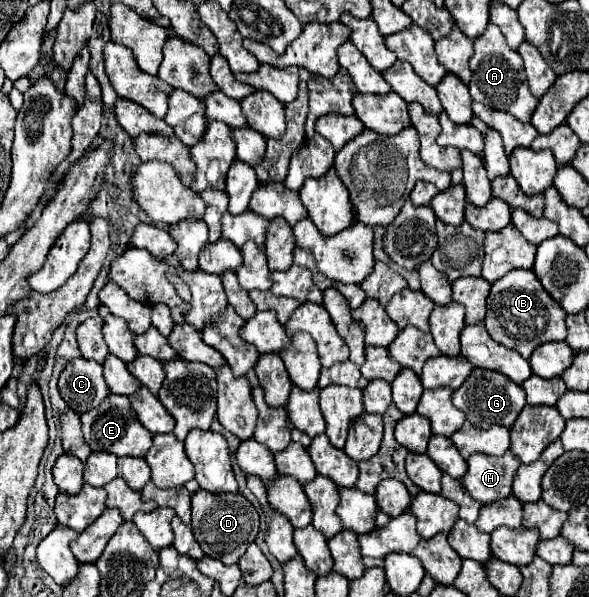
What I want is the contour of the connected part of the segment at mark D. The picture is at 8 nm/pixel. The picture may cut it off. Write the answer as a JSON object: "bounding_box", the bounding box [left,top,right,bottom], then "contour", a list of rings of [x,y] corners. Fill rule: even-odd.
{"bounding_box":[192,488,258,564],"contour":[[[200,488],[192,494],[192,530],[206,556],[212,556],[224,564],[236,564],[246,546],[250,546],[258,534],[258,512],[240,492],[212,494]]]}

